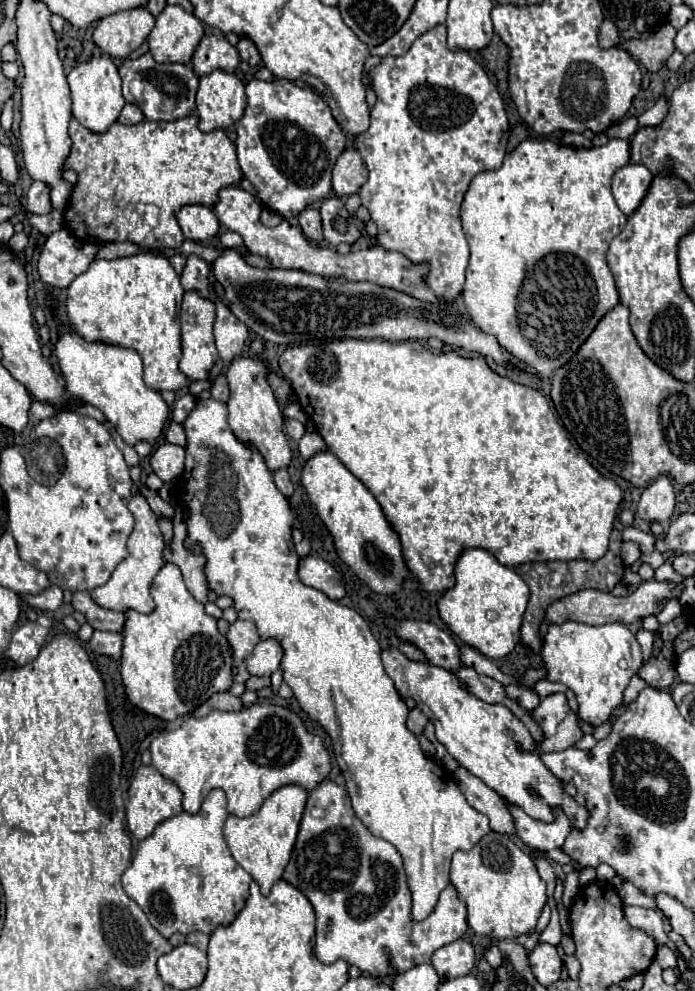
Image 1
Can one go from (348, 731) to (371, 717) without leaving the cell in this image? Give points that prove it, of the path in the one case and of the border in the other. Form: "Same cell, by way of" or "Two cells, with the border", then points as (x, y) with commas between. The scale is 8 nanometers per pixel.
Same cell, by way of (358, 720)

